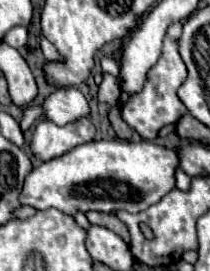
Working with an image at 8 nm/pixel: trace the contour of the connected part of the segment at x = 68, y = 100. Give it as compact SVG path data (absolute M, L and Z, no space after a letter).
M59 88L47 96L43 102L45 116L59 126L75 122L89 114L89 104L77 88Z

